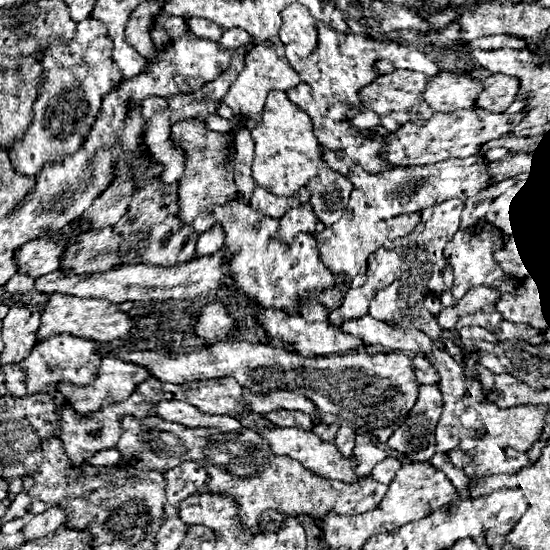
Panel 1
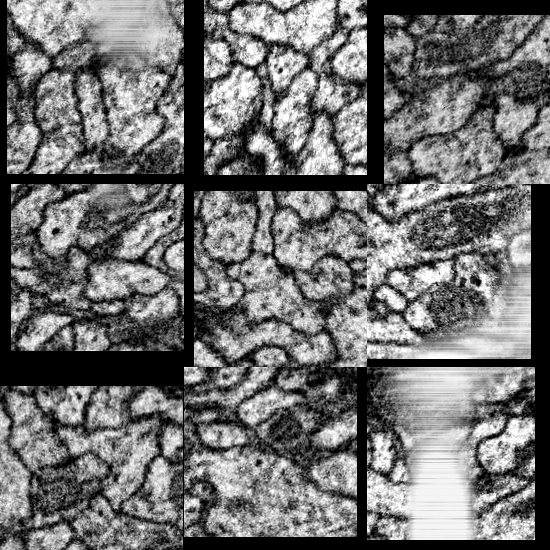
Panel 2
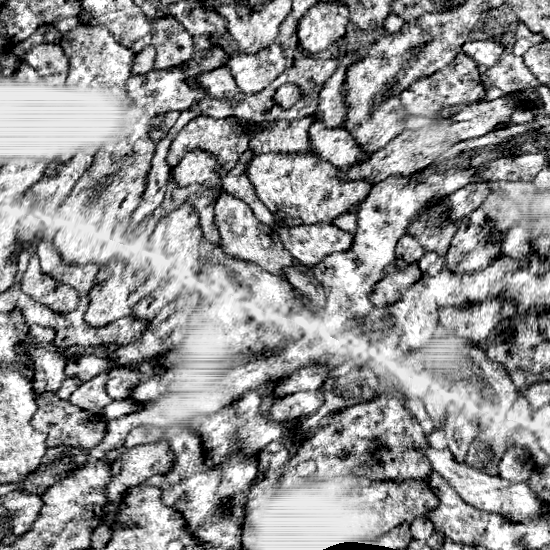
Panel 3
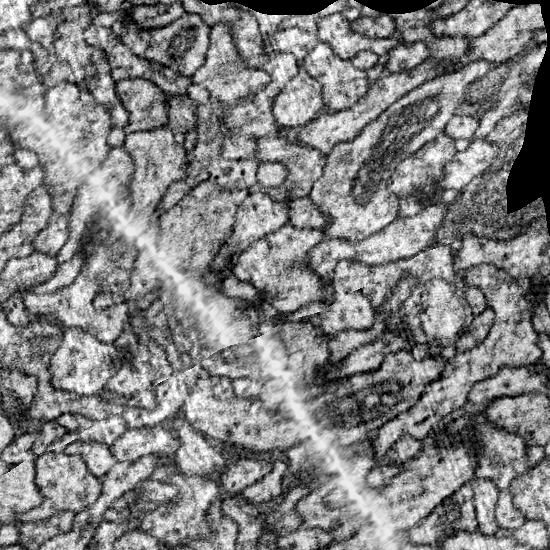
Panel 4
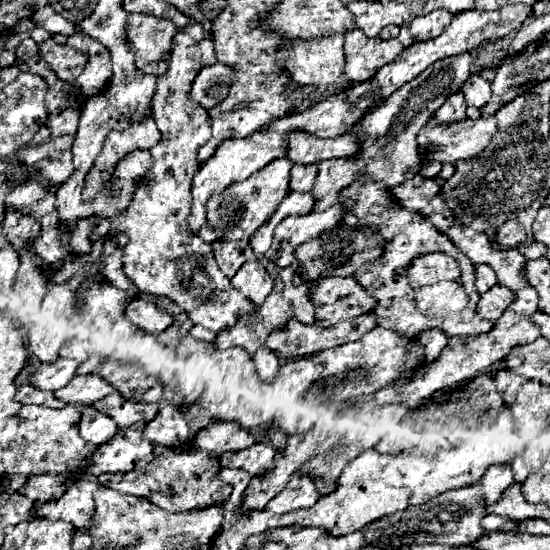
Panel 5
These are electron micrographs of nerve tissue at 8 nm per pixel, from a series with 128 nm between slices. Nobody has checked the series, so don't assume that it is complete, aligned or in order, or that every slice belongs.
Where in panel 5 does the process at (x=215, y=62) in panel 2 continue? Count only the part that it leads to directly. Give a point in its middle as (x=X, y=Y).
(x=153, y=39)

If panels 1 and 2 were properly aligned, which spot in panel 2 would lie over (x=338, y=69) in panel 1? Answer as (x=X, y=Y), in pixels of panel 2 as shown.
(x=401, y=130)

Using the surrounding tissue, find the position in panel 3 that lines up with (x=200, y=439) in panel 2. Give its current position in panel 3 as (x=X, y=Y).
(x=265, y=414)

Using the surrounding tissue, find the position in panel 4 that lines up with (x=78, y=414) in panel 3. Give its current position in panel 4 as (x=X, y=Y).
(x=78, y=464)

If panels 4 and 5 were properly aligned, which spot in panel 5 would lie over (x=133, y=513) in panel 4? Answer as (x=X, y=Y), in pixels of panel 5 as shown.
(x=121, y=471)

